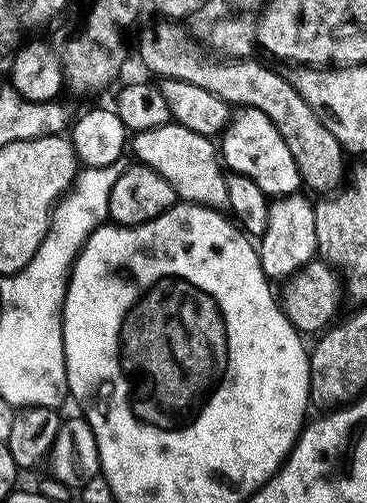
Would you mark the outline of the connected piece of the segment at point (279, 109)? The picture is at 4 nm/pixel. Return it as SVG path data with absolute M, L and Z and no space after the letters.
M159 22L163 23L147 27L139 35L139 59L155 77L189 81L189 85L201 85L201 89L209 89L209 93L221 97L228 105L261 109L261 113L273 121L277 133L281 133L289 153L293 153L302 186L308 187L308 192L320 191L320 196L327 197L344 186L349 171L345 148L337 141L337 137L333 137L333 133L329 133L329 129L325 129L317 113L309 109L286 74L278 75L273 68L263 63L254 63L251 57L238 61L219 61L223 63L199 59L198 47L187 39L185 32L170 27L175 26L170 22Z

